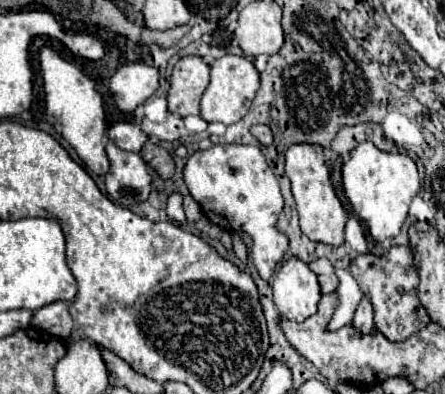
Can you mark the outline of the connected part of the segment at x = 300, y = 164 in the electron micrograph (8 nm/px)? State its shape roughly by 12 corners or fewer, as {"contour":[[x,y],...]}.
{"contour":[[292,145],[286,175],[302,233],[342,245],[348,211],[320,145]]}

